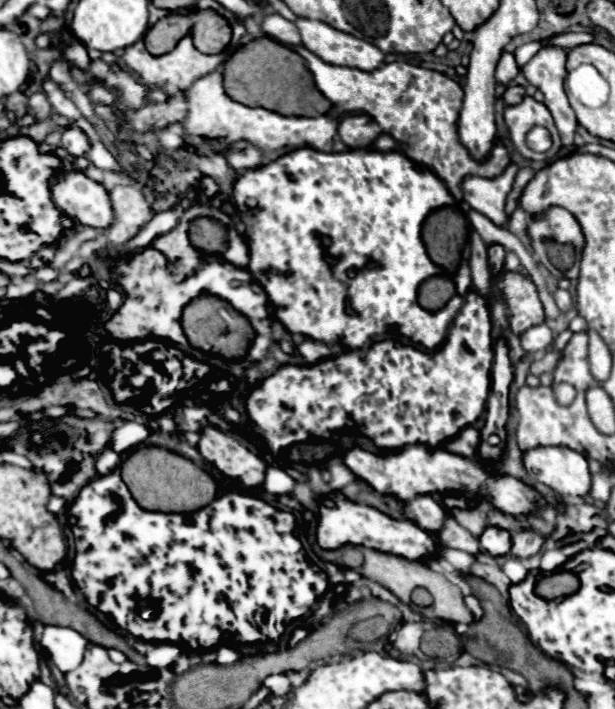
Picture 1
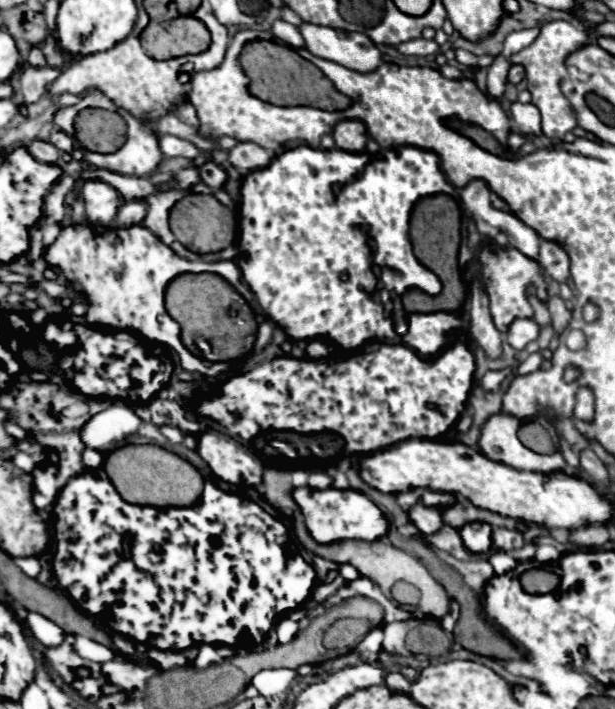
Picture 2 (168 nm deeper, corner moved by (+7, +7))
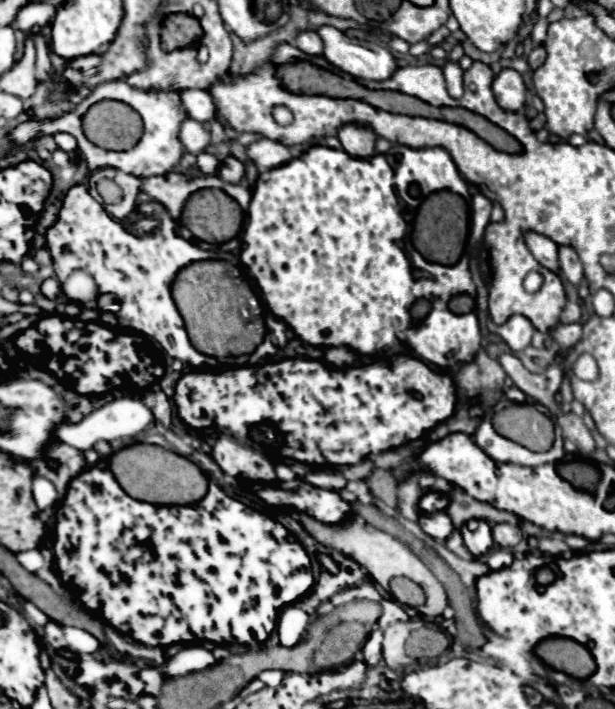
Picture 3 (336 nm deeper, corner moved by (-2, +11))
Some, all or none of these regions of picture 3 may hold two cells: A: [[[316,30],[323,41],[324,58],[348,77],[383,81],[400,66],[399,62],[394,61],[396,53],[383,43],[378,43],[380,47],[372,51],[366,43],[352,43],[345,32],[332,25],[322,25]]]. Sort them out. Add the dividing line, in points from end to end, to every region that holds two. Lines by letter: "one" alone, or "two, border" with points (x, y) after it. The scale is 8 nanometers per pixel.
A: one

